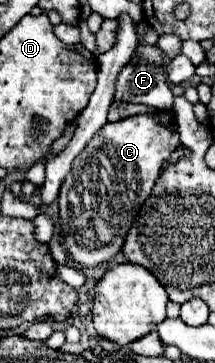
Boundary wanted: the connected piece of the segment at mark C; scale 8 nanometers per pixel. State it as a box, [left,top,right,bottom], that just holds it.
[58,110,178,268]

